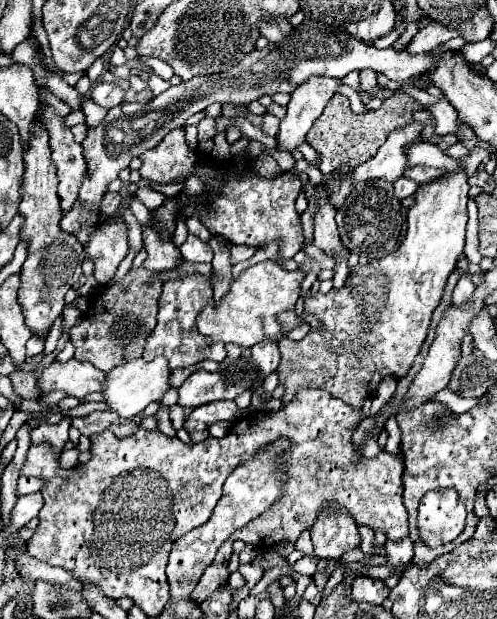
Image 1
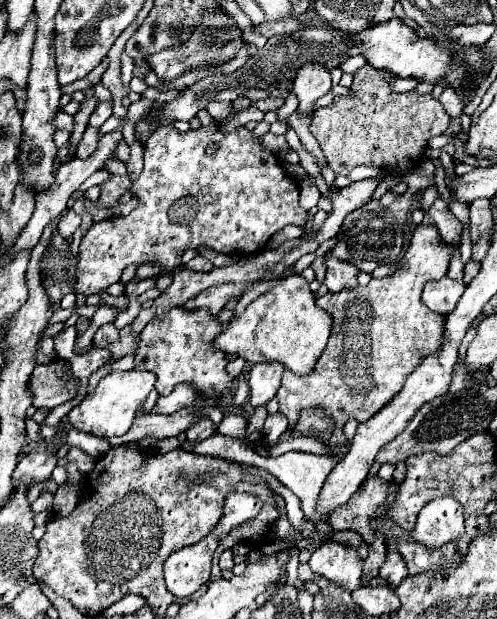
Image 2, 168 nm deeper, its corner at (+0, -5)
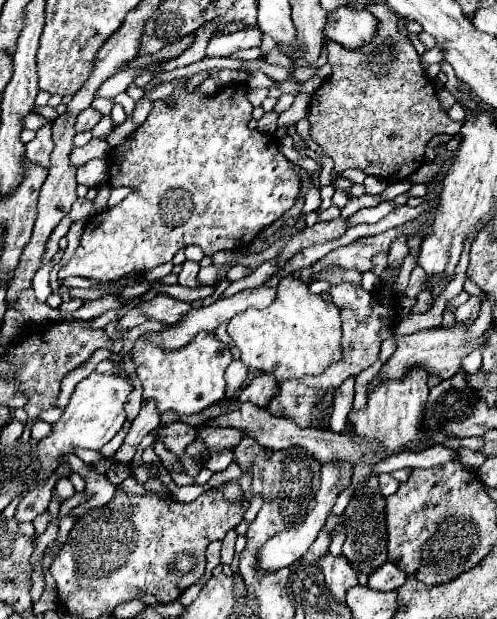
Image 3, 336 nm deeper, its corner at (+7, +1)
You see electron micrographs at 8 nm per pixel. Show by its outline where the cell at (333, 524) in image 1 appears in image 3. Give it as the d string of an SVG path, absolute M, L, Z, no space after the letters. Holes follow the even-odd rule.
M325 554L315 562L315 566L323 572L327 588L337 600L345 600L345 592L357 586L357 572L353 570L351 562L343 556Z

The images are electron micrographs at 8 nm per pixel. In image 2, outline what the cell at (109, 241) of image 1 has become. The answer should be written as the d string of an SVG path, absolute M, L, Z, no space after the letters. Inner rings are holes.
M212 122L210 126L200 126L198 130L188 130L188 132L178 132L174 126L158 126L156 132L152 132L152 136L146 140L144 144L144 170L140 172L140 176L130 184L128 188L136 198L138 198L138 206L128 214L128 216L118 216L118 218L110 218L110 220L102 220L102 222L94 222L92 228L84 234L82 238L82 244L80 244L80 260L76 264L76 284L74 284L74 292L76 294L84 294L84 296L90 296L90 294L96 294L112 284L116 284L120 280L120 274L126 266L134 264L134 266L140 266L140 264L146 264L146 262L154 262L158 264L162 270L174 270L176 266L180 266L180 258L186 250L190 248L200 248L200 246L206 246L206 248L212 248L214 252L218 254L236 254L236 256L250 256L258 250L262 250L266 246L266 242L270 240L272 234L276 234L278 230L282 230L284 226L288 224L296 224L296 226L304 226L306 224L306 210L300 208L298 204L298 194L300 194L300 188L298 188L298 182L292 180L280 160L264 148L262 144L262 138L254 136L254 132L250 132L248 128L240 126L240 128L234 128L232 132L220 132L220 126L216 122ZM210 144L216 144L218 150L214 154L206 154L206 148Z

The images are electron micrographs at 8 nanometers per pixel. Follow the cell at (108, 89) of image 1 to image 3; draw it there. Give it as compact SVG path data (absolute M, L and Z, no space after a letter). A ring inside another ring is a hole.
M85 108L81 114L79 114L79 118L77 118L77 122L75 122L75 130L77 132L83 132L83 130L91 130L97 122L101 120L101 114L95 110L95 108Z

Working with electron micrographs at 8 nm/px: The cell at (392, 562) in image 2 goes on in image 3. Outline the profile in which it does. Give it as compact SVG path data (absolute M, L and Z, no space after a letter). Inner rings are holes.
M385 562L385 566L377 568L373 574L369 574L369 588L373 590L397 590L405 582L407 574L395 566L395 562Z

